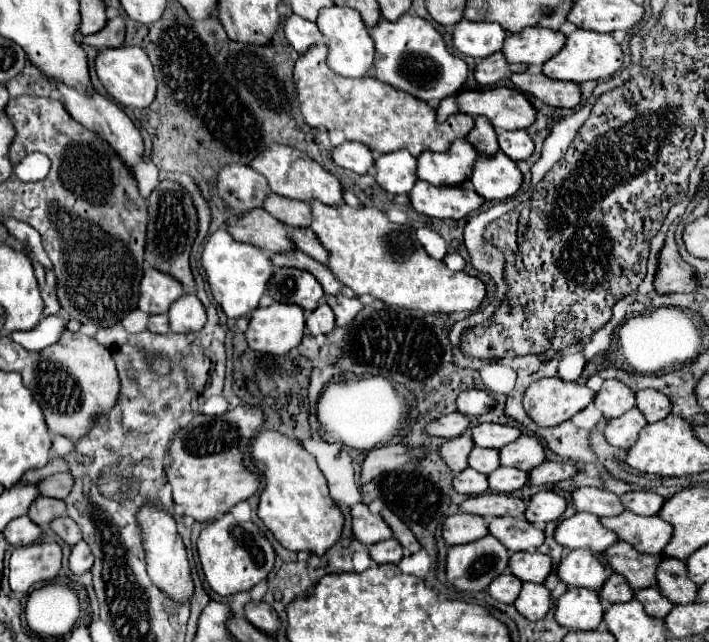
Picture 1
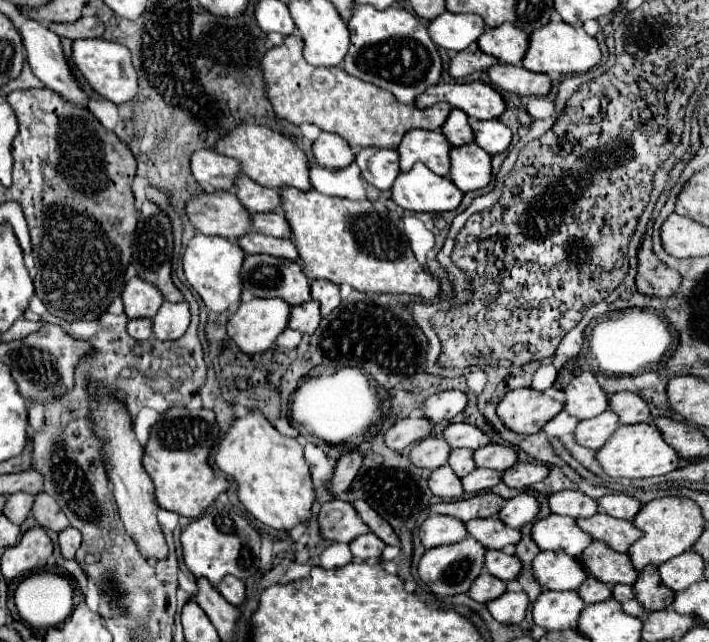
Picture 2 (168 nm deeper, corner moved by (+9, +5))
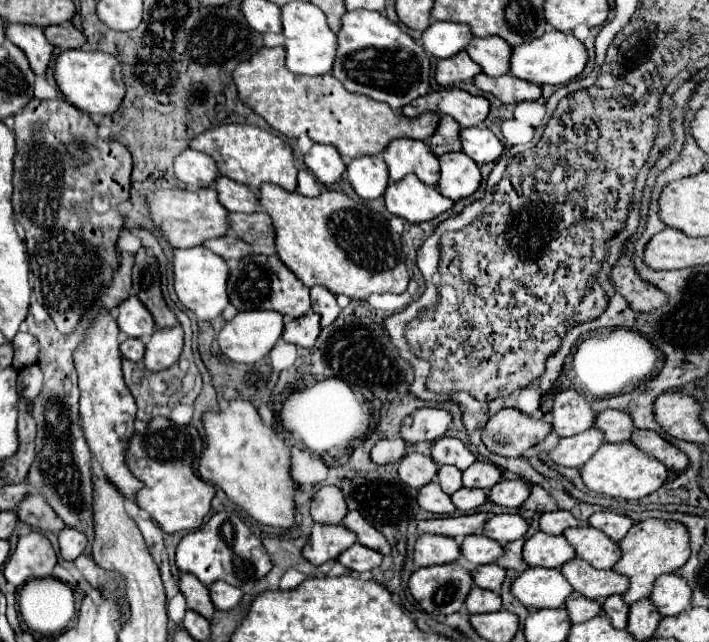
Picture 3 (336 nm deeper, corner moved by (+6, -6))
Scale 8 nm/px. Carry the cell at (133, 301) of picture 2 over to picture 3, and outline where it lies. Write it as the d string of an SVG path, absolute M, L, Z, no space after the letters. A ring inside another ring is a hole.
M131 296L119 304L117 324L129 338L149 338L157 330L151 312L147 312L145 304L137 296Z

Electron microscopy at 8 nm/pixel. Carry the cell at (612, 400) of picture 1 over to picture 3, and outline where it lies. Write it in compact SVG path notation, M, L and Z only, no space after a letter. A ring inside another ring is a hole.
M569 388L555 396L553 416L553 430L559 436L579 434L591 428L597 418L591 404L579 392L575 392L575 388Z

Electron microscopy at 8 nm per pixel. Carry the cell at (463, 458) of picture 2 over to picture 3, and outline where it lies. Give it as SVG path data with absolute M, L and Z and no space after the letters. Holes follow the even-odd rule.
M441 466L437 478L447 494L455 494L463 486L463 472L455 466Z

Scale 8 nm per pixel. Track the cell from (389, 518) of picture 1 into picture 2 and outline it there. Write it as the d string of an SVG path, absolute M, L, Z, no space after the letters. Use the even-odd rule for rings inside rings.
M352 501L352 505L354 505L356 513L360 515L360 519L370 527L370 531L374 535L378 535L386 545L400 545L400 539L396 537L392 527L366 501Z

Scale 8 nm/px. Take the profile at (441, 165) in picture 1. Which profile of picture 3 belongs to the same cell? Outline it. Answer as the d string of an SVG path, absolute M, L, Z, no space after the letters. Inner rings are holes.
M409 138L393 140L383 152L383 160L389 166L391 180L403 180L413 172L429 186L437 186L439 182L439 160L427 142Z

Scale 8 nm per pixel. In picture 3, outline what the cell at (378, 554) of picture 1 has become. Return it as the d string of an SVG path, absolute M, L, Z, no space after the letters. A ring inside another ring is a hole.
M355 542L351 548L347 548L341 556L339 556L339 562L345 564L347 568L351 568L353 572L369 572L369 570L375 570L379 568L381 564L381 554L375 552L375 550L369 550L365 548L363 544Z

